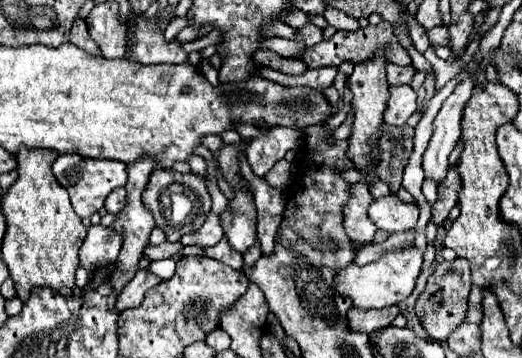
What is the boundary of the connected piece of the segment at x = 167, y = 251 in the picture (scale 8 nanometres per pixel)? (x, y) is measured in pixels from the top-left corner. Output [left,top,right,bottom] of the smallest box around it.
[145,241,183,261]

